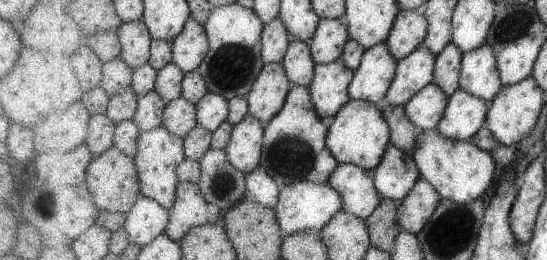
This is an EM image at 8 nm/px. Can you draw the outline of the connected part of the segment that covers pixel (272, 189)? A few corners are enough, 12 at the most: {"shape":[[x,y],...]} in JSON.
{"shape":[[262,166],[247,173],[247,199],[275,208],[282,186]]}

